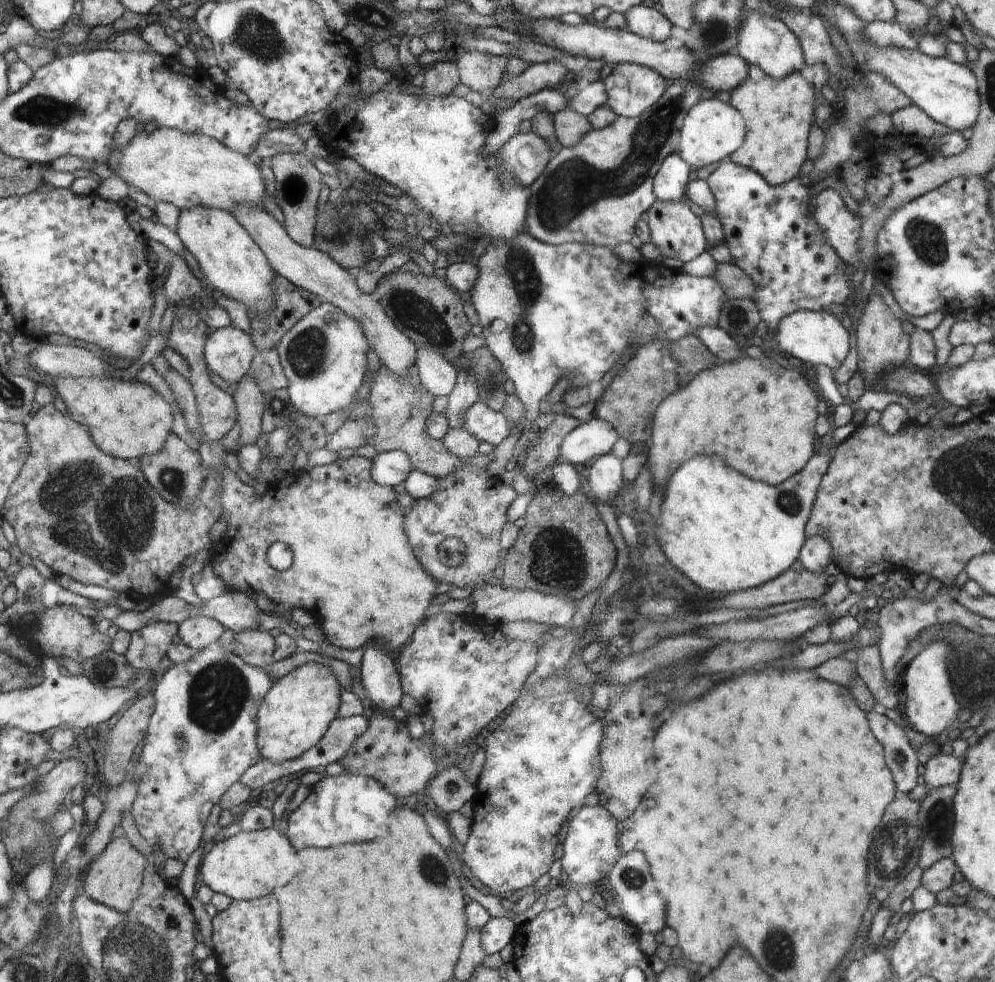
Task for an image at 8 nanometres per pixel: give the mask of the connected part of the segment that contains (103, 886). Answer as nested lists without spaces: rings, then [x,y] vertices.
[[[126,838],[113,839],[100,857],[88,866],[80,881],[80,890],[85,891],[94,902],[104,904],[120,913],[128,913],[138,899],[144,868],[146,866],[142,854],[136,852]]]

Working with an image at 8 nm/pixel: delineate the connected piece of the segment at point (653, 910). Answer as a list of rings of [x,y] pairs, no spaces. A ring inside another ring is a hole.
[[[630,851],[620,857],[612,870],[608,873],[608,888],[613,892],[616,898],[616,904],[622,912],[622,918],[632,922],[637,928],[644,932],[658,932],[666,924],[666,902],[658,894],[648,860],[644,858],[642,852]]]

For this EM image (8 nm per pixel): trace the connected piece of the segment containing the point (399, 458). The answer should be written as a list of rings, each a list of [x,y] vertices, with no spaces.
[[[390,450],[379,453],[373,459],[372,478],[381,486],[398,486],[406,482],[413,467],[410,458],[402,450]]]

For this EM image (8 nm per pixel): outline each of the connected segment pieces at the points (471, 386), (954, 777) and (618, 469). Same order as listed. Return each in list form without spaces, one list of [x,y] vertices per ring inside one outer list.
[[[457,368],[456,382],[451,394],[448,395],[446,413],[448,432],[462,428],[462,412],[478,401],[478,386],[472,376],[462,368]]]
[[[944,753],[936,754],[924,765],[924,778],[928,787],[956,784],[960,780],[963,759]]]
[[[614,453],[599,456],[588,464],[588,482],[591,486],[590,496],[595,498],[595,494],[608,498],[610,494],[618,494],[622,488],[622,459]]]

